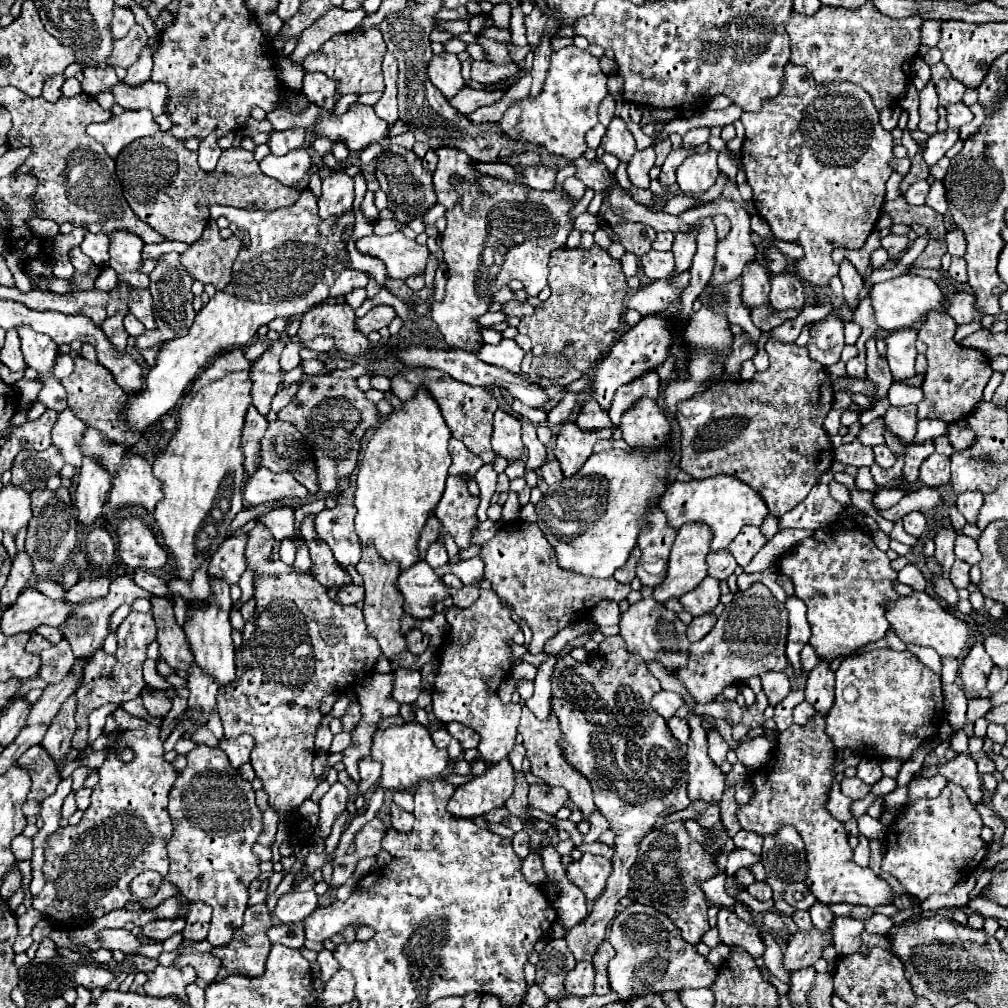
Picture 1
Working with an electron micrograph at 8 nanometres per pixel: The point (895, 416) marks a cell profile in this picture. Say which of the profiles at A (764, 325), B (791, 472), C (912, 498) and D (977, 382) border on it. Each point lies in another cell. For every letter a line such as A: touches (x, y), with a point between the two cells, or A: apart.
A: apart
B: apart
C: apart
D: touches (916, 412)

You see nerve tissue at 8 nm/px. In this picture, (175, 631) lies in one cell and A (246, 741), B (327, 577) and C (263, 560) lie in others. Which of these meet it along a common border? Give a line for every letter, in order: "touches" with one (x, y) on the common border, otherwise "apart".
A: apart
B: apart
C: apart

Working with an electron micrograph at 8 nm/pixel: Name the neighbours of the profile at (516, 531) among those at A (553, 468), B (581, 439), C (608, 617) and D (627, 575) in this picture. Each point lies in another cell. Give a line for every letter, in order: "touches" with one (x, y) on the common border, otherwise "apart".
A: apart
B: apart
C: touches (607, 600)
D: touches (620, 580)

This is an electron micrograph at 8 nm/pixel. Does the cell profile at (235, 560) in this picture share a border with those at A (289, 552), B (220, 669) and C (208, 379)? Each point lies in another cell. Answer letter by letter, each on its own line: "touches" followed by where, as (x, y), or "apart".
A: apart
B: touches (220, 580)
C: touches (217, 547)

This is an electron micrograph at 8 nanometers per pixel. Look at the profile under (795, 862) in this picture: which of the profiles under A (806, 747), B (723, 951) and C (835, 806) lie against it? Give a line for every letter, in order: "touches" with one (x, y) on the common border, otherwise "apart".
A: touches (802, 841)
B: apart
C: apart

